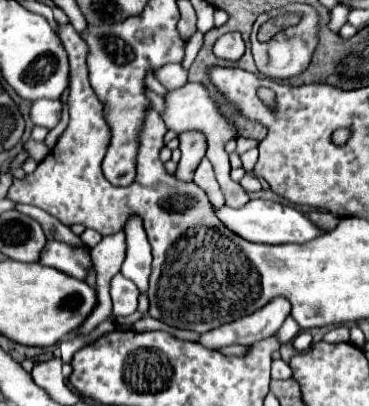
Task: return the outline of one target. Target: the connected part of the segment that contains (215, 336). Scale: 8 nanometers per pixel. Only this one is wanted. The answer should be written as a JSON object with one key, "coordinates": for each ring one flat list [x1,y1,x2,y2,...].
{"coordinates":[[276,296,258,312,252,312,240,320,234,320,226,326,220,326,216,330,202,334,200,344,214,348,214,350,222,348,222,346,230,346,230,344,250,346,250,344,278,332,280,326,284,324,286,316,290,314,290,310,292,310,290,302,284,296]]}

